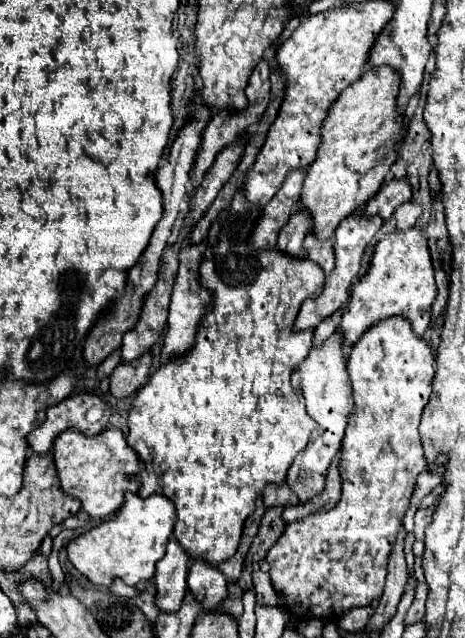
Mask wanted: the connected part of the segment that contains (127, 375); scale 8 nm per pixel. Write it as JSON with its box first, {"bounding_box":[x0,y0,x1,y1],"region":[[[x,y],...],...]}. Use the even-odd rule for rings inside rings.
{"bounding_box":[110,353,152,399],"region":[[[144,353],[144,357],[140,357],[136,361],[136,365],[134,363],[120,363],[110,375],[110,393],[116,399],[126,399],[130,395],[136,395],[136,391],[148,379],[150,363],[152,363],[150,353]]]}

